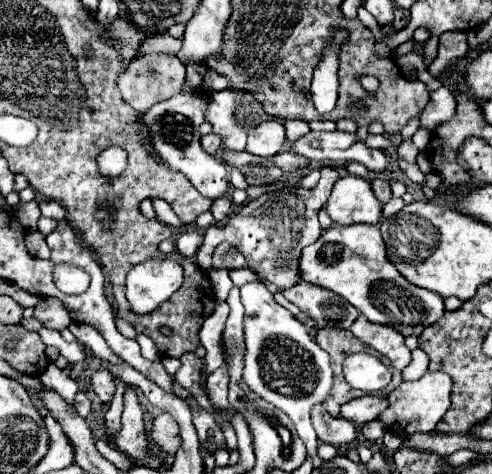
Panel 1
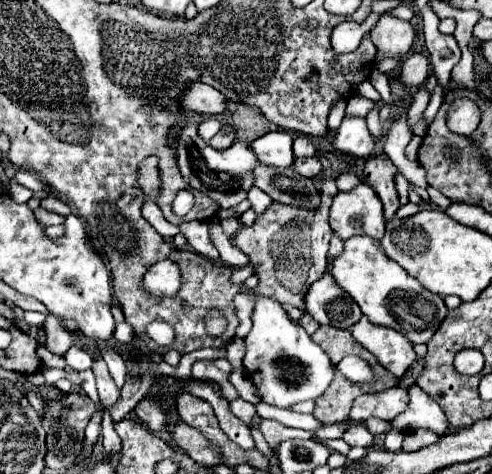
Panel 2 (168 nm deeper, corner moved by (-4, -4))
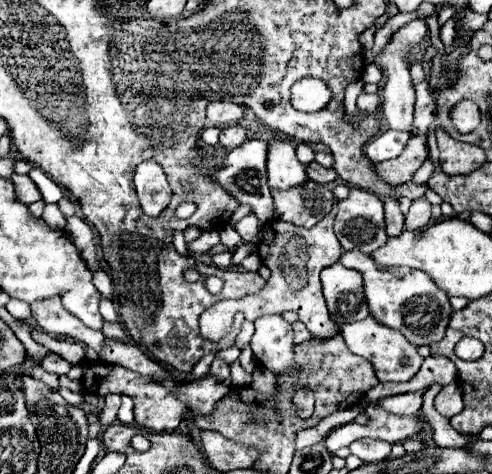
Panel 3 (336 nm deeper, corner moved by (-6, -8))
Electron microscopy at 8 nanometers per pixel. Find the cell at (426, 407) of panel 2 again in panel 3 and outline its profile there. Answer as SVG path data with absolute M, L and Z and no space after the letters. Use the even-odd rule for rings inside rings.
M432 384L426 388L424 392L424 404L420 410L422 420L432 428L432 440L436 446L450 446L450 448L462 448L468 444L468 440L456 432L450 426L450 420L446 416L442 416L436 408L434 408L434 396L440 392L440 384Z

